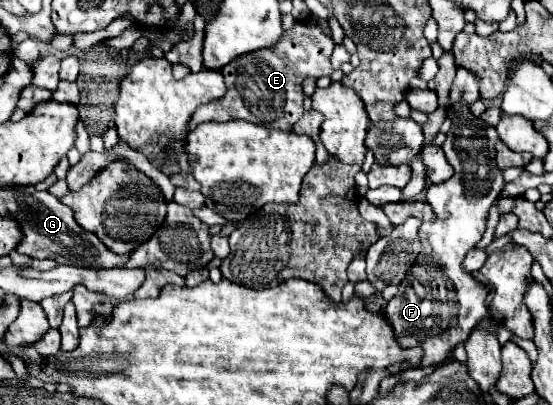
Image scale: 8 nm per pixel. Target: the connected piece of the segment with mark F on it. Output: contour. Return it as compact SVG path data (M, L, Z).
M464 105L452 107L448 111L448 117L452 119L452 129L448 131L448 137L446 137L446 143L442 145L442 149L448 157L448 163L452 163L452 167L454 167L454 177L448 179L448 183L428 187L426 197L436 213L436 221L422 223L422 227L420 227L422 251L416 257L416 263L412 263L412 267L408 269L402 283L398 285L398 293L386 307L386 317L390 319L390 323L394 327L394 335L396 335L398 343L402 347L422 345L422 349L424 349L422 367L446 363L450 353L454 351L454 347L460 343L466 343L466 339L470 337L474 327L488 315L488 307L484 301L486 301L486 295L490 293L490 287L476 281L464 269L462 261L464 261L466 253L472 251L476 247L476 243L482 239L484 229L486 229L486 213L492 207L492 203L496 201L496 197L504 185L502 173L496 167L496 159L494 159L494 155L496 155L494 145L500 141L496 135L496 129L492 125L486 125L480 117L474 117L470 113L470 109Z

